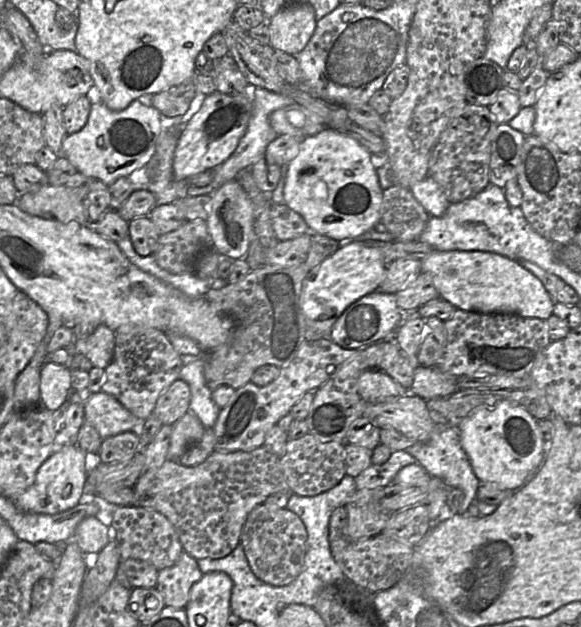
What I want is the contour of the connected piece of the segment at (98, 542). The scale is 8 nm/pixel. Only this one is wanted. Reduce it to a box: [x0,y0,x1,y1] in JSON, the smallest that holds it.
[73,516,115,553]

